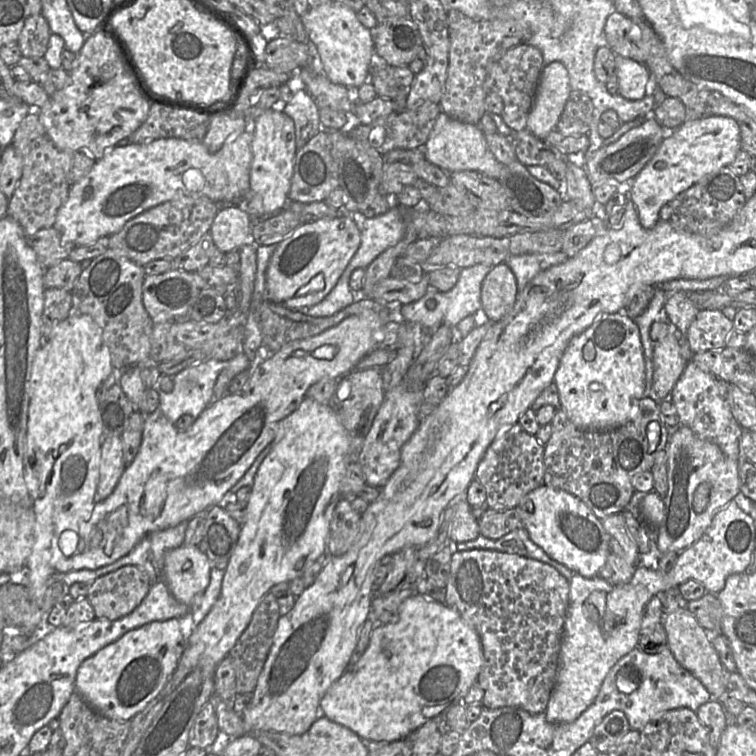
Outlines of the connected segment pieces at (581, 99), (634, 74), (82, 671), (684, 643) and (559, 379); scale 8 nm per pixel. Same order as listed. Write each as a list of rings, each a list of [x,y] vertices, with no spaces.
[[[572,90],[555,130],[566,136],[588,135],[593,111],[591,98],[583,92]]]
[[[615,54],[615,71],[618,76],[619,95],[628,100],[640,100],[652,84],[648,68],[631,58]]]
[[[172,618],[128,631],[81,663],[75,679],[76,693],[101,715],[118,721],[131,721],[158,695],[175,672],[188,643],[188,626],[193,625],[187,620]]]
[[[676,588],[668,590],[664,602],[663,627],[667,634],[666,645],[675,659],[692,675],[698,678],[711,695],[711,700],[721,701],[727,689],[728,671],[714,648],[710,635],[699,624],[696,617],[686,608],[687,603]]]
[[[624,312],[606,313],[598,316],[586,330],[574,336],[570,340],[560,359],[559,366],[554,375],[553,383],[558,388],[560,408],[565,411],[571,422],[573,422],[573,424],[578,428],[584,430],[609,430],[626,423],[630,419],[633,412],[635,412],[637,409],[640,400],[646,397],[647,394],[644,350],[640,331],[636,322],[629,316],[625,315]]]

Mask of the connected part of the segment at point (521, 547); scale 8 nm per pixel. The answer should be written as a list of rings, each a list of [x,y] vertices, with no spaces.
[[[525,528],[512,530],[499,539],[491,539],[479,535],[474,540],[461,543],[450,543],[449,546],[452,546],[454,552],[470,549],[487,549],[509,554],[518,554],[549,564],[568,581],[570,581],[574,575],[571,569],[550,558],[542,548],[536,545],[531,540]]]

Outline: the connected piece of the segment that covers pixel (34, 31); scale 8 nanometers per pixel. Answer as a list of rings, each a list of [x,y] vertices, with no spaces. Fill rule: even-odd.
[[[42,13],[27,18],[17,41],[22,56],[43,57],[51,34]]]

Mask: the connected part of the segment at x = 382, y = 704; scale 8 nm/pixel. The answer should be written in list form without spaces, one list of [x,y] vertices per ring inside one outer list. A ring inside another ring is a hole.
[[[418,592],[407,598],[399,606],[399,619],[394,623],[376,624],[372,630],[369,644],[360,656],[360,658],[345,670],[345,672],[328,688],[324,697],[320,701],[320,711],[324,717],[340,724],[354,733],[361,740],[368,741],[398,741],[404,739],[414,730],[422,726],[429,719],[423,715],[422,710],[426,706],[442,706],[445,711],[451,704],[462,701],[469,687],[473,683],[477,683],[476,679],[483,665],[483,652],[481,641],[478,633],[473,629],[459,614],[458,611],[448,606],[446,603],[441,603],[435,600],[428,599]]]

